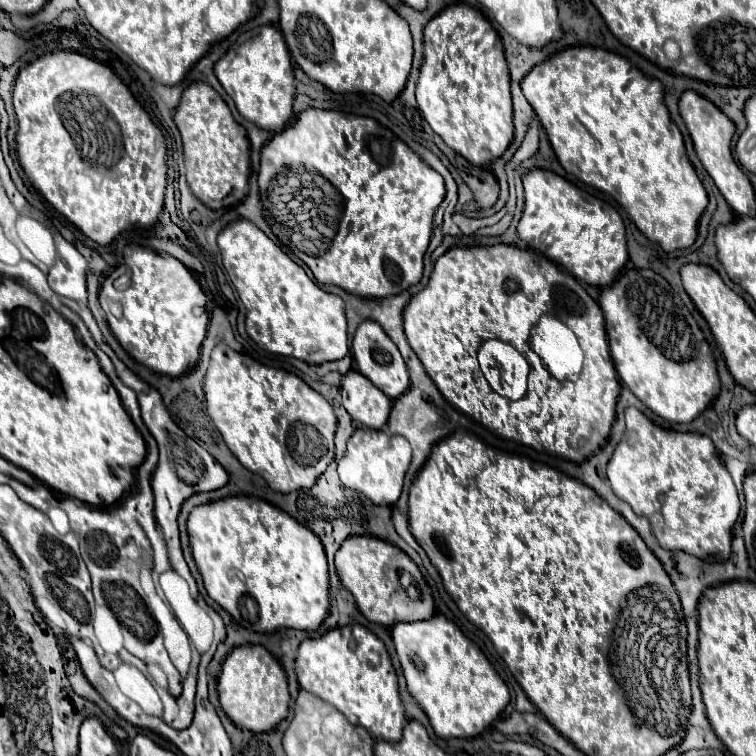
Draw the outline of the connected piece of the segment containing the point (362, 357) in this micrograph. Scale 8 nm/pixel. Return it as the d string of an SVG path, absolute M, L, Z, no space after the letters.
M366 320L358 326L356 334L354 334L354 342L352 342L352 356L356 360L358 370L382 392L386 392L388 398L398 398L402 392L408 390L410 386L410 378L406 372L406 364L402 360L400 350L394 346L394 342L386 336L386 332L380 328L378 322Z

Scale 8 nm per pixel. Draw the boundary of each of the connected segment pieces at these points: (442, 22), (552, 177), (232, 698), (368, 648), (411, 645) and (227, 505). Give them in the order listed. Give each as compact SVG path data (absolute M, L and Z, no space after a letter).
M464 4L446 6L424 28L424 62L416 86L418 106L430 124L430 128L458 154L462 154L474 166L488 166L494 158L502 156L514 136L512 124L512 96L510 96L510 72L504 56L504 46L488 18Z
M534 168L522 182L526 206L518 224L520 240L562 266L580 282L590 286L610 286L628 260L626 228L620 214L608 202L584 200L574 184L550 170Z
M250 644L234 648L224 660L218 678L218 696L226 716L230 716L238 728L250 732L268 732L276 728L276 724L286 718L290 704L288 680L282 666L264 646Z
M360 624L328 630L320 638L306 638L296 656L300 686L332 704L352 724L366 728L374 738L398 742L406 722L398 696L398 678L384 648L384 642Z
M444 616L420 622L398 622L392 640L408 682L408 692L426 712L438 738L474 738L484 732L510 702L508 686L484 652Z
M236 496L192 508L188 536L194 562L202 574L208 596L220 604L238 624L252 632L276 632L278 628L316 630L330 608L328 564L322 542L306 526L298 524L280 508L252 498Z

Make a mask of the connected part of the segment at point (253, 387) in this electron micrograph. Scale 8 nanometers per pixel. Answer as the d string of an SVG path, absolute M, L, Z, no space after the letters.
M226 344L212 350L210 366L204 378L206 410L214 426L220 430L230 452L254 474L260 474L272 490L288 494L298 488L310 488L334 458L334 410L322 394L312 390L304 380L286 370L264 366L246 354L234 352Z

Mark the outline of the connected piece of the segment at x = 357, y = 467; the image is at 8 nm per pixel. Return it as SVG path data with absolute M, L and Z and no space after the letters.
M358 428L350 436L346 454L338 462L338 474L340 474L340 480L346 488L364 494L374 504L392 506L402 492L404 474L410 466L410 460L412 460L412 448L406 438L394 436L386 430Z

